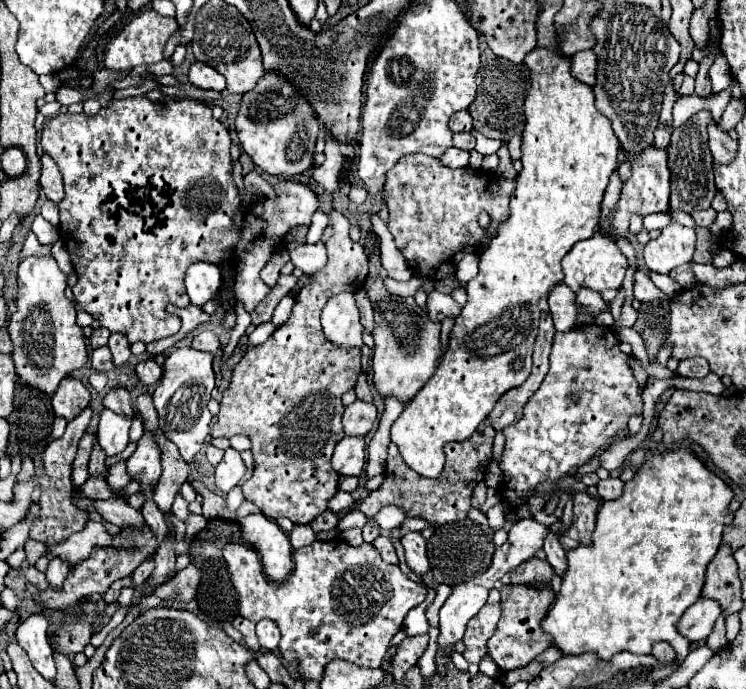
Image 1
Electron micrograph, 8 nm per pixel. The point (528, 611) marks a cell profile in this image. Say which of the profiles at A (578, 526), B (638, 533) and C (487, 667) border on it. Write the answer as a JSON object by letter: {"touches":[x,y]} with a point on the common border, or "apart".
{"A":"apart","B":{"touches":[546,630]},"C":{"touches":[494,662]}}

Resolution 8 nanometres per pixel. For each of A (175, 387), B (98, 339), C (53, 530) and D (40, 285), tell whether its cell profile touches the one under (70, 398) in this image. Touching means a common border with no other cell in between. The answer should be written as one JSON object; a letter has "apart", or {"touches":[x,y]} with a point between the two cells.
{"A":"apart","B":"apart","C":{"touches":[79,414]},"D":{"touches":[58,385]}}

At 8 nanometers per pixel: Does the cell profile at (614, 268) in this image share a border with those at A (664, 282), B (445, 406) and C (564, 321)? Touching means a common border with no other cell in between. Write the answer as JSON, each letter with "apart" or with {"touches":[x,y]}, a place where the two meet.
{"A":"apart","B":{"touches":[568,252]},"C":{"touches":[569,287]}}

